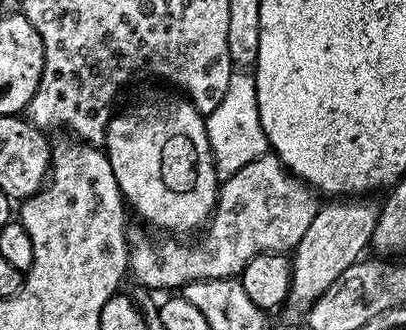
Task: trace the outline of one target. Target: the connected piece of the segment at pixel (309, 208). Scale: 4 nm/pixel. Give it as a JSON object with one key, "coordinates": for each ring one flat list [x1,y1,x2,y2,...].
{"coordinates":[[267,151,267,153,260,159,256,159,252,163,248,163,248,167,244,167,240,171,236,171,236,175,225,178,218,186,218,198,214,204,214,211,210,214,209,221,206,222,204,228,197,234,198,241,190,241,194,239,166,239,161,245,158,241,153,241,144,230,138,229,129,234,128,244,130,246,130,263,128,266,129,272,134,273,134,281,139,285,145,285,147,289,151,291,159,291,158,289,170,289,166,291,176,291,182,286,192,283,193,281,211,281,212,279,224,279,225,277,237,278,244,271,244,267,248,267,248,263,252,263,252,259,256,259,256,255,261,253,285,253,289,254,298,244,300,239,304,239,304,234,308,231,308,226,312,223,312,219,316,219,318,210,320,208,320,197,315,190,311,189,306,182,302,181,298,177,295,177,290,170,285,169,282,165,282,160,279,157,275,157,273,152]]}

